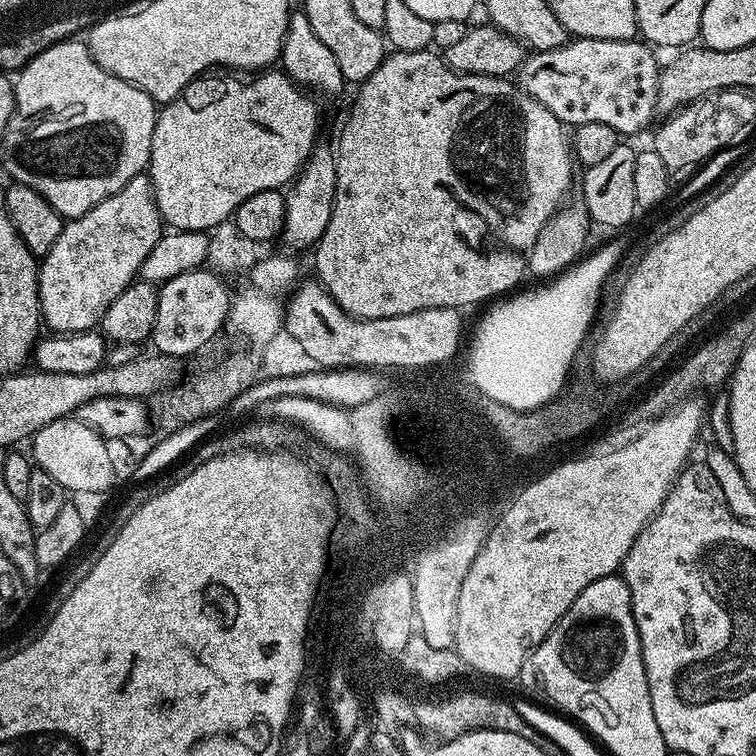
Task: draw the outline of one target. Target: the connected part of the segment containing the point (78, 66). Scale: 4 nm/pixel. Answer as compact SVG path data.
M61 38L56 44L42 50L19 70L14 80L14 87L16 89L16 108L6 126L6 134L2 137L4 168L12 175L11 179L15 183L30 186L30 190L38 190L38 194L42 194L42 198L46 198L46 202L50 202L50 206L54 206L54 210L58 210L58 214L63 216L65 221L76 220L82 214L94 210L94 206L98 206L98 202L110 198L110 194L118 194L118 190L122 190L122 186L126 186L126 182L130 182L130 178L141 175L147 169L158 105L155 100L150 98L150 94L146 94L138 86L110 74L100 66L92 57L92 51L88 49L88 45L83 39Z

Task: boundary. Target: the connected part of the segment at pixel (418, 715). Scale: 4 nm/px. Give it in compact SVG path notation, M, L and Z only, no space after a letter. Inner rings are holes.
M460 692L457 696L446 697L441 704L428 698L420 698L416 702L420 705L420 708L416 708L411 723L429 741L445 744L467 732L498 730L502 734L518 734L518 738L523 738L526 742L538 746L538 750L542 750L546 754L557 751L550 738L546 738L546 735L539 733L522 718L521 714L518 714L511 699L503 700L500 696L487 696L484 692Z

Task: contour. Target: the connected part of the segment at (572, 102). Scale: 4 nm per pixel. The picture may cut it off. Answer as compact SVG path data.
M572 38L569 39L568 43L558 46L554 50L546 50L545 52L533 51L531 54L525 55L524 63L521 64L518 69L518 83L528 95L538 98L538 102L542 102L542 106L546 106L546 110L550 110L550 114L554 114L554 118L558 118L560 123L565 126L575 126L585 124L586 122L602 122L604 125L610 126L614 131L620 133L621 137L632 138L628 136L638 135L639 132L651 122L652 116L655 117L657 115L656 99L658 98L658 82L660 81L662 64L661 61L656 61L655 54L657 55L657 53L640 38L630 40L582 40Z

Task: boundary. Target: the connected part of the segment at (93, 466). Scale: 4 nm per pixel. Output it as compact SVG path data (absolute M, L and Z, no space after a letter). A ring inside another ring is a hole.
M65 418L42 426L31 437L31 459L35 467L46 470L50 478L54 478L69 493L92 491L101 494L112 484L116 476L116 468L112 465L112 456L108 453L109 441L99 436L93 428L75 418Z

